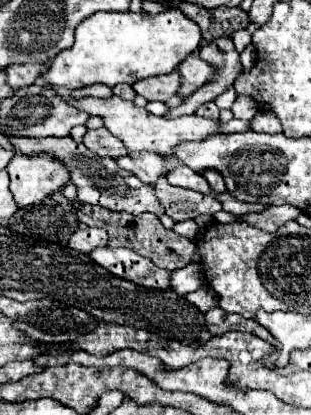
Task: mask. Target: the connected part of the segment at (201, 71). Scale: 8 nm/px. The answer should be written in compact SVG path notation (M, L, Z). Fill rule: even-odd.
M193 53L193 55L189 55L179 65L179 73L181 73L181 89L179 89L179 95L189 97L199 87L203 87L207 83L207 79L213 79L213 75L217 73L217 69L213 65L209 65L209 63L203 63L203 59L199 59Z

